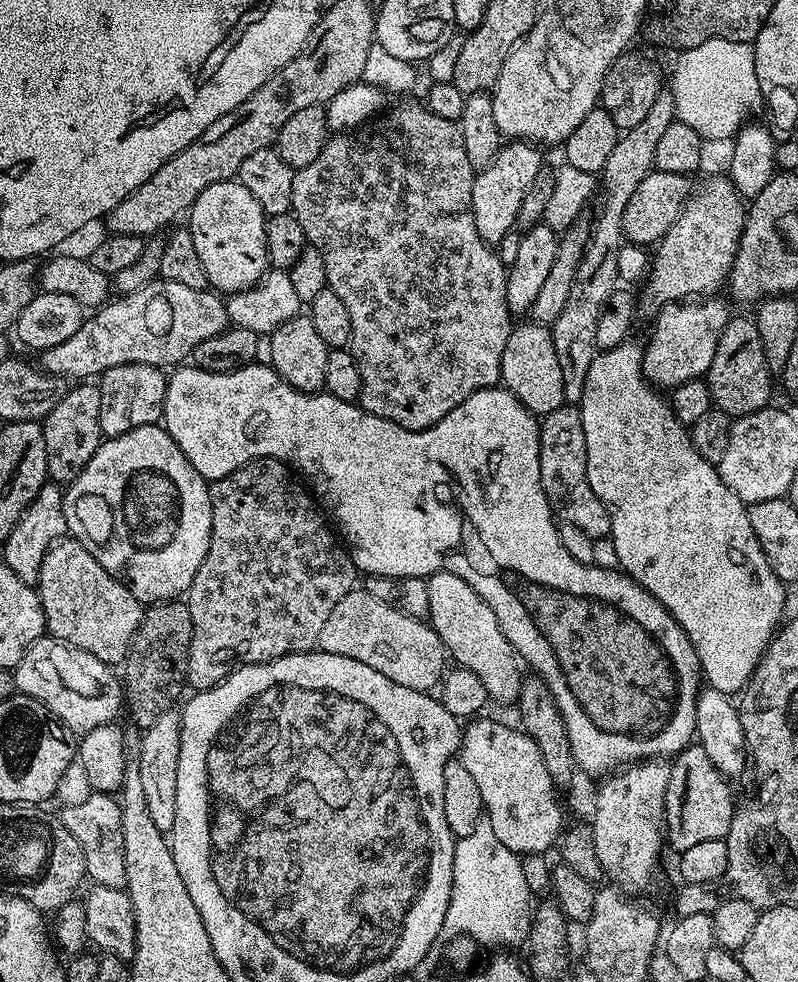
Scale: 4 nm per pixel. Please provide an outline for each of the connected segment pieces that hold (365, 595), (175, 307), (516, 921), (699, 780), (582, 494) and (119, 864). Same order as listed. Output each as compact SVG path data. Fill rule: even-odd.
M363 590L347 592L330 610L318 648L321 652L342 654L342 658L354 658L354 662L366 662L378 674L386 674L398 686L410 686L418 694L435 689L446 671L444 644L431 624L386 606L386 602L378 602L378 598Z
M159 278L137 293L109 299L66 342L41 351L38 364L51 376L72 382L99 378L106 369L123 364L149 364L168 370L183 365L201 342L229 327L228 305L215 291L190 290L190 286Z
M485 814L469 837L456 840L454 882L450 906L446 906L443 935L471 936L481 945L501 944L504 947L501 949L512 950L515 944L527 941L533 911L534 894L526 886L521 857L503 846Z
M693 742L688 747L683 748L681 752L676 753L671 761L669 772L669 785L666 786L665 808L664 808L664 825L666 829L667 847L672 847L676 854L690 850L690 846L696 845L697 842L714 842L727 837L730 830L730 822L734 811L732 804L732 788L729 777L723 776L710 760L710 754L699 742Z
M564 403L558 410L550 410L539 421L540 426L540 477L542 490L552 507L557 521L578 526L578 530L590 534L594 541L611 537L612 519L606 506L590 490L586 478L586 430L582 430L582 414L575 404Z
M93 792L86 802L79 806L60 808L58 812L61 822L78 838L78 846L82 846L84 855L84 871L93 885L101 884L107 888L124 888L126 878L126 862L124 861L124 845L120 842L122 830L122 814L117 797L103 792Z

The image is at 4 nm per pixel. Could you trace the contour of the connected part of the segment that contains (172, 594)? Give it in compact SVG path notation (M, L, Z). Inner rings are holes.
M160 424L138 426L126 434L107 437L98 446L94 458L90 458L90 462L86 462L82 474L78 474L78 478L67 485L64 492L64 513L68 523L68 532L71 539L82 542L82 546L86 546L86 550L90 550L90 554L94 554L94 558L98 558L100 565L115 580L126 585L130 594L134 594L134 598L138 598L145 605L154 604L161 600L175 600L187 593L188 587L194 582L194 574L198 574L198 566L202 566L208 553L212 537L212 499L208 493L209 487L209 481L200 476L198 470L194 470L194 466L190 466L186 454L182 454L182 450L178 450L178 442L174 442L174 438L170 438L170 434L164 427Z

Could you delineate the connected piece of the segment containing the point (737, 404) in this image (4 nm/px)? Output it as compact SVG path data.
M733 315L720 332L718 350L714 350L714 362L707 377L713 405L730 418L745 416L769 407L774 373L768 369L766 354L762 350L762 338L758 338L755 319Z

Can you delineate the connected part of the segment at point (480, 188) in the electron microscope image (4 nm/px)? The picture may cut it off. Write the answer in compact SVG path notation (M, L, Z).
M508 142L501 147L500 153L490 162L490 166L479 169L472 177L472 213L474 226L478 226L478 234L487 244L499 245L499 240L516 228L516 219L522 206L522 198L526 198L526 190L530 190L530 182L538 178L542 161L539 147L528 142Z

